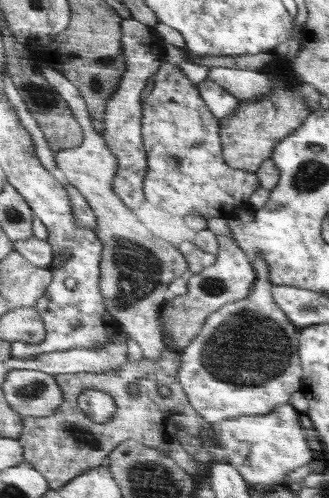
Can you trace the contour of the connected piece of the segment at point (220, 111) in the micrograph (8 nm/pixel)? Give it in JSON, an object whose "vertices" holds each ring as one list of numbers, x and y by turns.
{"vertices":[[210,78,205,79,198,84,199,92,202,99,207,104,219,121,230,117,234,110,242,103,241,99,234,95,234,93,227,92,221,84,215,84]]}

